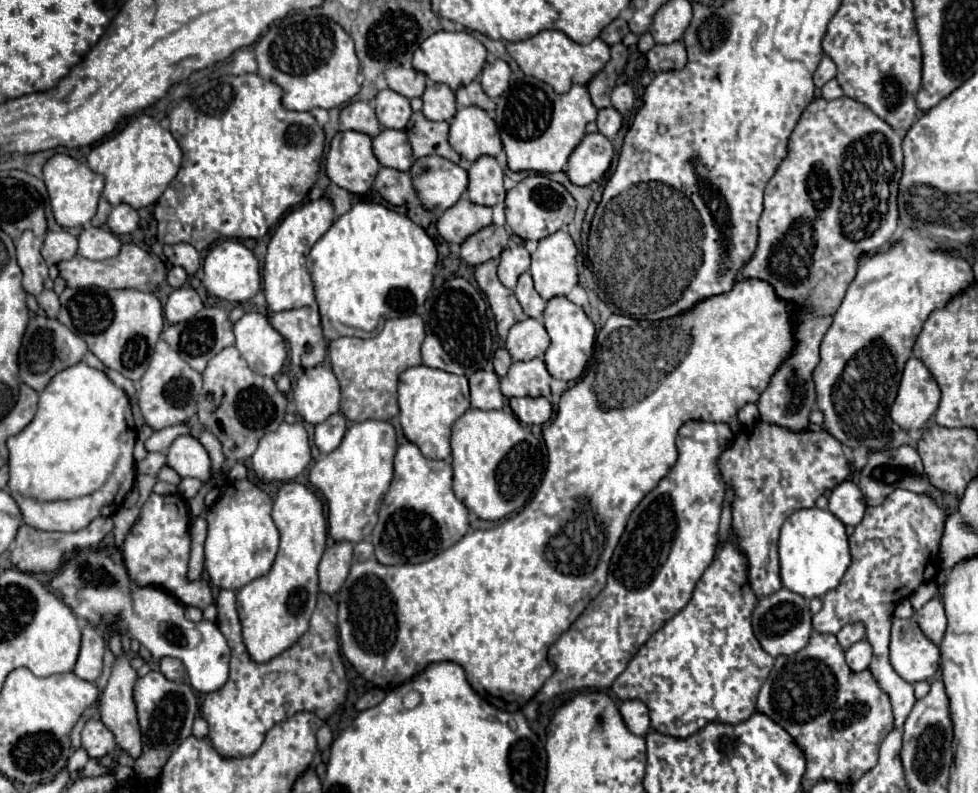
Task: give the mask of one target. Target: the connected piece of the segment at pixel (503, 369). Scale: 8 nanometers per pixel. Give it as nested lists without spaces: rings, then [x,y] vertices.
[[[504,348],[496,350],[496,354],[494,354],[494,370],[496,370],[496,374],[506,376],[510,364],[512,364],[512,358],[510,358],[508,350],[504,350]]]

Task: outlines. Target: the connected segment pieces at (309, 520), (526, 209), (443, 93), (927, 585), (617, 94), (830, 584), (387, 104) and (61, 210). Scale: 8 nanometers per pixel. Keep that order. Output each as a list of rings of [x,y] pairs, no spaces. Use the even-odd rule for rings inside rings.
[[[288,482],[278,490],[272,518],[280,530],[280,550],[272,570],[236,592],[244,646],[254,662],[270,662],[298,642],[308,630],[318,598],[318,564],[326,548],[326,518],[322,502],[302,484]]]
[[[530,174],[522,182],[518,182],[512,190],[506,194],[506,220],[508,226],[524,240],[542,240],[550,234],[558,232],[562,226],[570,224],[574,220],[576,202],[572,194],[560,184],[544,174]]]
[[[430,84],[422,96],[424,116],[428,120],[446,120],[450,122],[456,114],[454,92],[446,84]]]
[[[924,582],[922,586],[918,586],[918,590],[914,590],[914,594],[910,596],[910,602],[912,602],[914,610],[918,610],[934,596],[938,596],[938,586],[934,582]]]
[[[628,84],[616,86],[612,92],[612,106],[622,114],[628,112],[634,106],[634,90]]]
[[[810,508],[794,512],[782,526],[778,550],[784,588],[804,596],[806,600],[824,596],[836,588],[850,566],[850,546],[844,524],[830,510]]]
[[[386,88],[376,96],[376,116],[382,124],[382,128],[394,128],[404,130],[406,122],[412,116],[410,100],[402,94]]]
[[[54,154],[44,164],[44,182],[48,188],[52,214],[62,228],[76,228],[84,226],[96,214],[96,204],[104,188],[104,178],[92,172],[84,162],[68,156],[68,154]]]

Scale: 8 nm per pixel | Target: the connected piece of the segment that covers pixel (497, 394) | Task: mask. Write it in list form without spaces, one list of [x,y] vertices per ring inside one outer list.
[[[478,370],[470,376],[470,406],[478,410],[500,410],[504,406],[500,380],[494,372]]]

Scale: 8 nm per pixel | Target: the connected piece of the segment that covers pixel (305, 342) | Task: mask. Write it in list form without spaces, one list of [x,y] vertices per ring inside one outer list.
[[[296,308],[288,312],[268,312],[270,324],[284,336],[290,348],[294,366],[320,366],[328,354],[328,344],[322,332],[320,312],[314,308]]]

